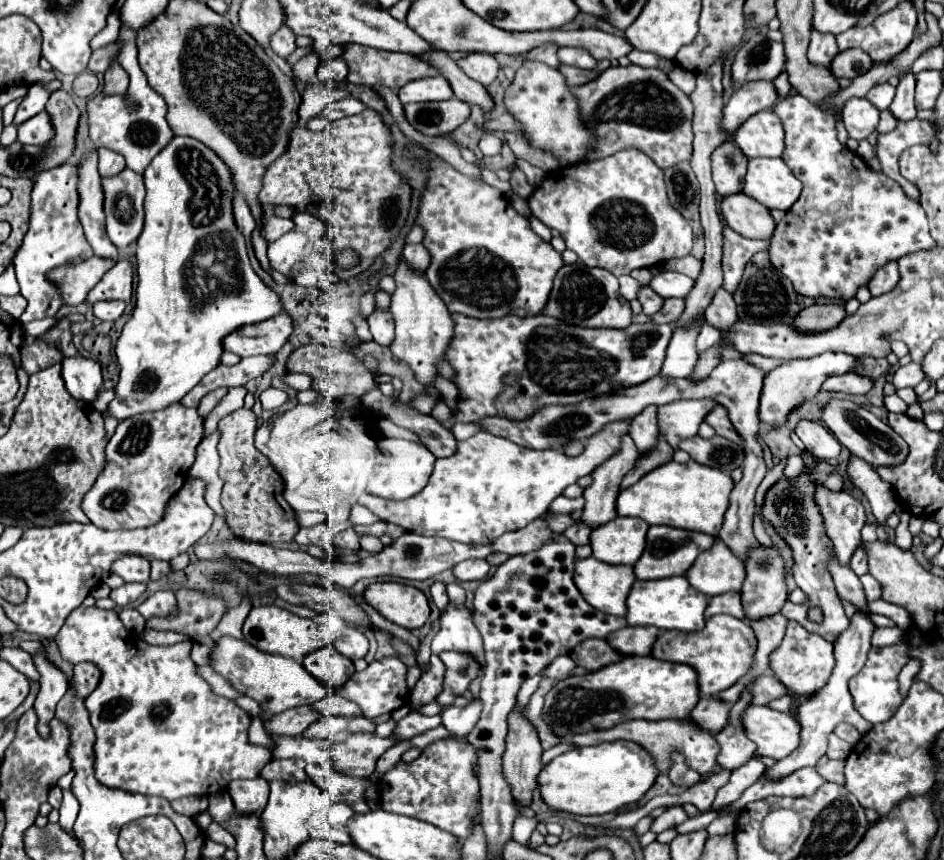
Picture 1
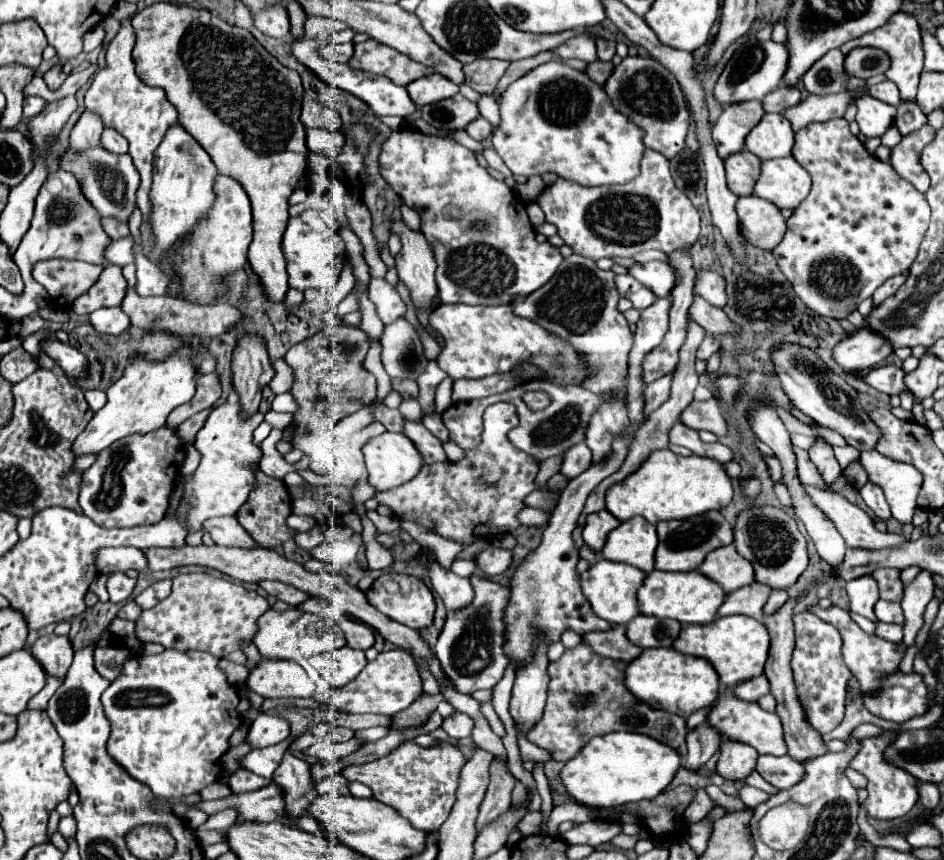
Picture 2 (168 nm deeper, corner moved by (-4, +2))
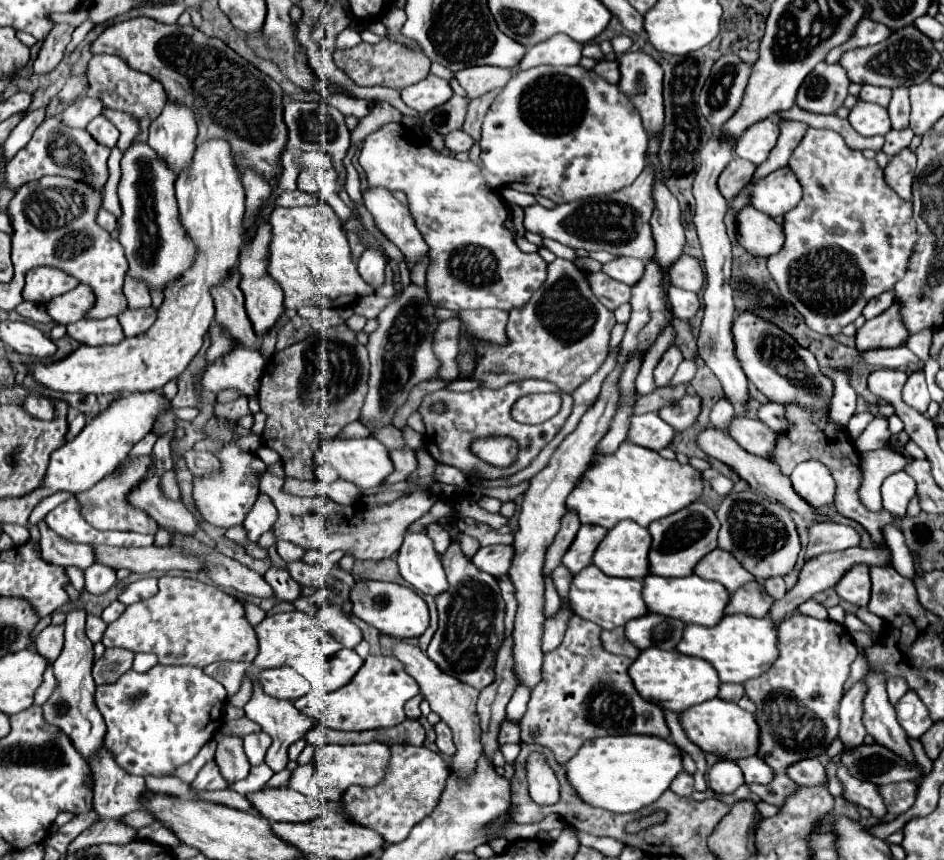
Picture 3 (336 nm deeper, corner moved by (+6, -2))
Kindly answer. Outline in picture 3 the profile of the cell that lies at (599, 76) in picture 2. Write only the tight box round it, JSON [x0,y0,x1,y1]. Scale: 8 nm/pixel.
[594,59,620,83]

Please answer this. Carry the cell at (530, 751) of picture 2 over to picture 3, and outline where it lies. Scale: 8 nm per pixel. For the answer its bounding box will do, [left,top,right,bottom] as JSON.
[508,685,530,723]

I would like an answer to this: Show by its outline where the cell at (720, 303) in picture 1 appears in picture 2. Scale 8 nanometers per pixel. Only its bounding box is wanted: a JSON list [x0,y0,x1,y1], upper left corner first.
[694,271,728,309]

